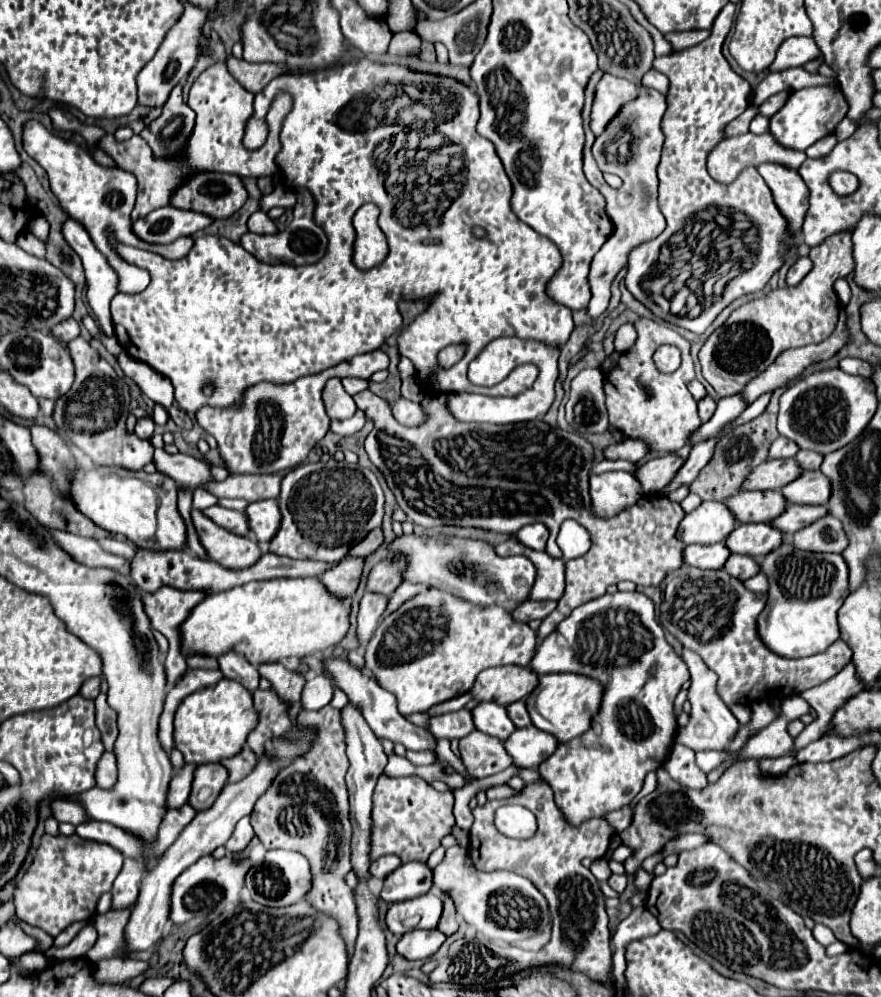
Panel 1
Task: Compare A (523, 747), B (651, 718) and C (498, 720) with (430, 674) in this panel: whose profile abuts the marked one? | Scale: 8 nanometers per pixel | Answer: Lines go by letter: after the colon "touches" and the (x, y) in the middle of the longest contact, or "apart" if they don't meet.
A: apart
B: touches (534, 654)
C: apart

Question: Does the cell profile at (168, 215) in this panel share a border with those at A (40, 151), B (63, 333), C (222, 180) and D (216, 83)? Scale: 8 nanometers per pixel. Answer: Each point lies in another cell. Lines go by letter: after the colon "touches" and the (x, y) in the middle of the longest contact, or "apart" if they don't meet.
A: touches (156, 243)
B: apart
C: touches (192, 211)
D: touches (151, 211)

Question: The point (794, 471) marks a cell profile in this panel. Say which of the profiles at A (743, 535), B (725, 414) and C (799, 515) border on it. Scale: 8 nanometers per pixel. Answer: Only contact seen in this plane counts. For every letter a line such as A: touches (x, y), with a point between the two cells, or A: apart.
A: apart
B: apart
C: apart

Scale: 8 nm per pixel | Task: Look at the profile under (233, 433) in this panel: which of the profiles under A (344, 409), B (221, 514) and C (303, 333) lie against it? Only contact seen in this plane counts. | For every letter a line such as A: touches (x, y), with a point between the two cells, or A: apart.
A: touches (322, 395)
B: apart
C: touches (281, 384)

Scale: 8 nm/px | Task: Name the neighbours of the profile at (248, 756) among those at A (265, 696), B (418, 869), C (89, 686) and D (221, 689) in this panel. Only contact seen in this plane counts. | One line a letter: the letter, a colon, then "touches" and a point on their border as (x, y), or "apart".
A: touches (252, 750)
B: apart
C: apart
D: touches (233, 755)

